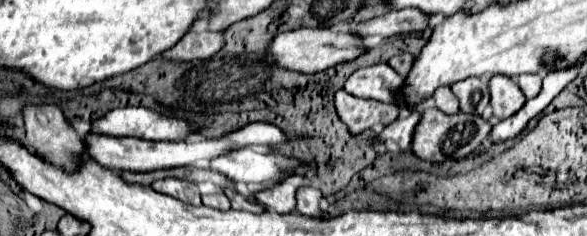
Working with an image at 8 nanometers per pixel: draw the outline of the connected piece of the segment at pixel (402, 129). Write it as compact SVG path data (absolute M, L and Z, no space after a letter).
M421 109L417 113L407 115L407 117L399 117L391 125L387 125L381 133L377 133L373 137L373 141L377 141L377 143L395 141L401 151L407 151L411 147L411 135L413 135L413 129L415 129L419 117L421 117Z

